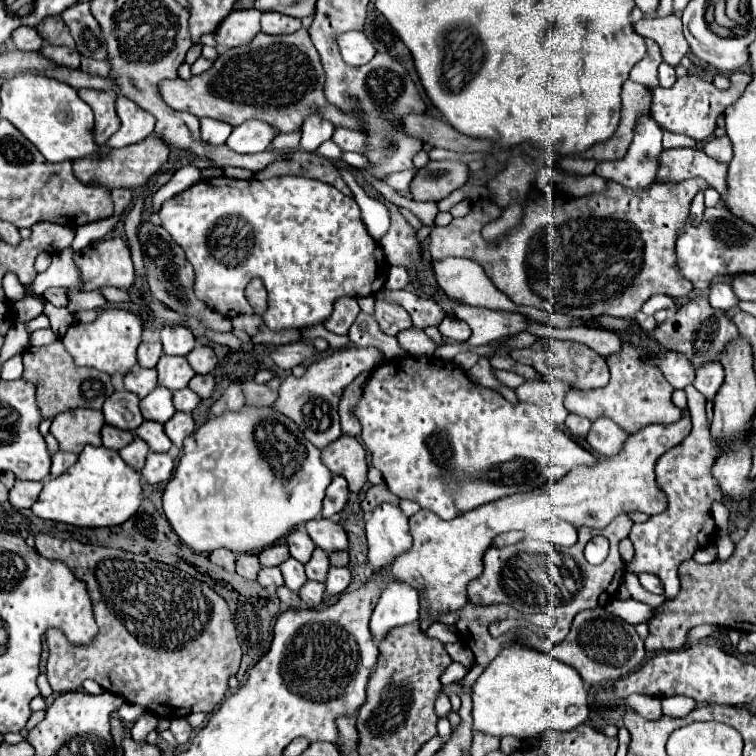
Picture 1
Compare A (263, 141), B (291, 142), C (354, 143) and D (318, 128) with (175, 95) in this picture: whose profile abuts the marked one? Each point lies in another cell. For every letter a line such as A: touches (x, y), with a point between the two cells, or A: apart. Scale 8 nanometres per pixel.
A: touches (261, 121)
B: touches (288, 132)
C: touches (351, 129)
D: touches (321, 117)

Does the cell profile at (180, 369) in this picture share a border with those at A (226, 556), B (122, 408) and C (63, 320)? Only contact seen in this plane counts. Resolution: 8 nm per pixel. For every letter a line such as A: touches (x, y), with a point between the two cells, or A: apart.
A: apart
B: apart
C: apart

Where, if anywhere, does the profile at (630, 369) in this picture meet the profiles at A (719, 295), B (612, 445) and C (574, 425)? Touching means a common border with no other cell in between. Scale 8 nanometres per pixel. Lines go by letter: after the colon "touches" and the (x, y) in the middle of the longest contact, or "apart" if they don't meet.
A: apart
B: touches (614, 422)
C: touches (581, 416)

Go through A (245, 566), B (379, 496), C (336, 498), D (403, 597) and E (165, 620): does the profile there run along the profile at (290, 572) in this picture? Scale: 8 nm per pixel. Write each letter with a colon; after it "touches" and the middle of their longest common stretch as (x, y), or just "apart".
A: apart
B: apart
C: apart
D: apart
E: apart

